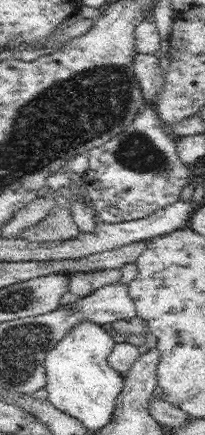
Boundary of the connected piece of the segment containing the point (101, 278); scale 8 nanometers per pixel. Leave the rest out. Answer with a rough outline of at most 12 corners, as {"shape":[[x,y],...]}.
{"shape":[[121,269],[79,271],[70,277],[71,292],[89,297],[119,284]]}

